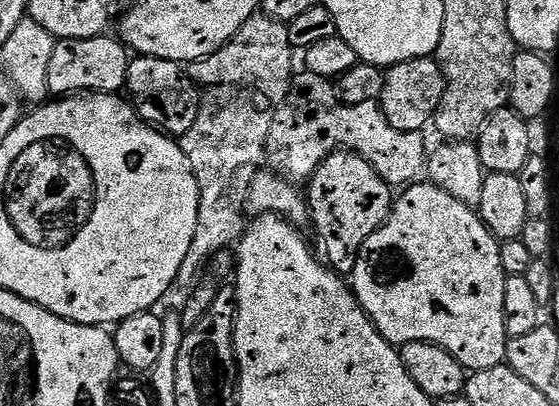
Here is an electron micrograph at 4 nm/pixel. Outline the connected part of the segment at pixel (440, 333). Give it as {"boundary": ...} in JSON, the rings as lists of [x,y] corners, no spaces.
{"boundary":[[[425,180],[422,186],[419,185],[410,185],[404,191],[406,194],[402,198],[400,195],[394,201],[393,209],[389,212],[389,218],[363,244],[351,275],[353,295],[357,297],[357,303],[367,312],[367,316],[375,324],[377,331],[395,347],[404,348],[404,346],[409,345],[409,347],[412,347],[419,342],[427,342],[430,346],[440,346],[446,355],[450,354],[454,358],[452,361],[458,367],[460,367],[459,365],[466,366],[466,371],[469,372],[502,365],[507,358],[507,339],[505,325],[503,324],[503,288],[507,275],[503,264],[500,262],[501,242],[485,227],[485,222],[474,207],[463,204],[443,188],[434,186],[432,181]]]}

